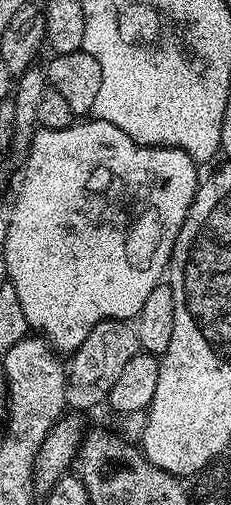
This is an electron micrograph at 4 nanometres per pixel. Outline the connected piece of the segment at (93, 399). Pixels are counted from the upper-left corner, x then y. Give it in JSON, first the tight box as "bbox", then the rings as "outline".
{"bbox":[65,320,140,411],"outline":[[[104,320],[91,329],[81,347],[75,350],[68,361],[65,372],[67,406],[76,411],[92,409],[102,405],[110,388],[118,379],[119,372],[140,351],[135,328],[125,321]]]}

